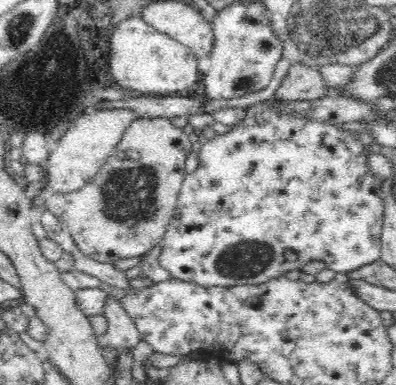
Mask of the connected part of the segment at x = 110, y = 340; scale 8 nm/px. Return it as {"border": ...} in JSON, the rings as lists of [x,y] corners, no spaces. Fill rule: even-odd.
{"border":[[[109,293],[106,305],[104,305],[104,316],[107,319],[108,328],[106,333],[97,336],[97,342],[101,349],[104,347],[115,349],[118,356],[126,351],[134,351],[138,341],[141,341],[139,331],[122,304]]]}

